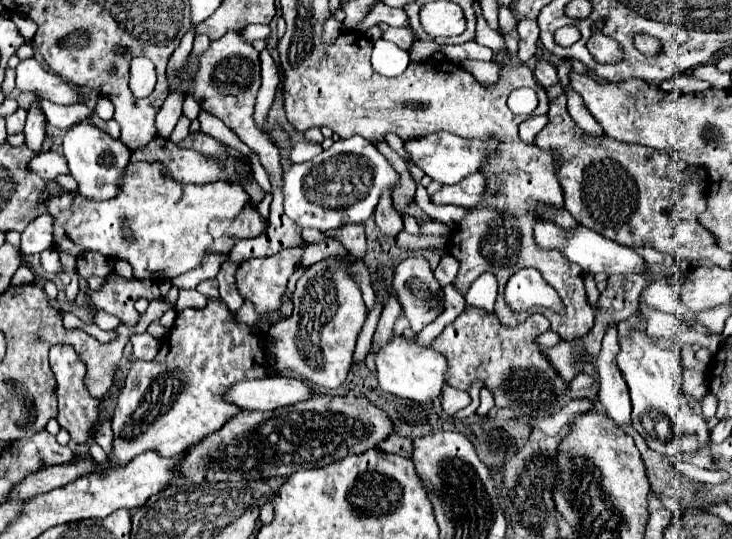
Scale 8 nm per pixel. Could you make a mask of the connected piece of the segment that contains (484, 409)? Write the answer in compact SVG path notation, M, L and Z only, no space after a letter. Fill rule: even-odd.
M483 388L483 390L481 390L481 404L479 404L479 408L477 408L477 414L479 414L479 416L485 416L491 408L493 408L493 394L491 394L491 390Z

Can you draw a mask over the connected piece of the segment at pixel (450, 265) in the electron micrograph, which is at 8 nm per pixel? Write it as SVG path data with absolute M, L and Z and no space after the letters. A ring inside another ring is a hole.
M445 254L441 258L437 270L435 270L435 278L439 278L441 288L445 288L447 284L451 284L453 278L455 278L455 274L457 274L457 260L451 254Z

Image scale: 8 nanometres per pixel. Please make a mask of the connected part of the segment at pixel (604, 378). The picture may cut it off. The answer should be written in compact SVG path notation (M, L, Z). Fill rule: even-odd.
M609 326L603 348L595 360L597 376L599 376L599 402L605 412L619 424L627 424L631 420L631 400L627 384L615 364L615 356L619 352L619 336L617 326Z

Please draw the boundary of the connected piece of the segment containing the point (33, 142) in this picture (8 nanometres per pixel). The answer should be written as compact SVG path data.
M35 96L31 102L31 108L27 112L27 124L25 124L25 136L27 146L35 152L39 152L45 136L45 114L41 110L41 96Z

